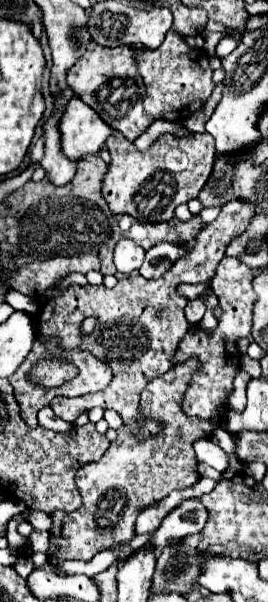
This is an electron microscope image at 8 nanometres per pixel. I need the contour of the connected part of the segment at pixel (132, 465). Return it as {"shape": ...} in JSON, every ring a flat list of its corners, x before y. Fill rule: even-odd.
{"shape":[[188,360,186,366,176,366,170,372,158,376,156,380,152,380,144,392,142,392,142,414,154,420,160,420,164,424,164,430,156,436,150,438,146,442,138,442,136,438,130,438,130,434,126,434,126,428,122,426,118,430,118,438,114,442,110,442,110,448,106,450,106,454,98,460,98,462,90,462,86,466,82,466,76,472,76,488,82,494,82,508,78,508,76,512,52,512,52,528,50,528,50,548,46,552,48,556,48,564,56,566,62,560,92,560,98,552,102,550,110,550,116,544,128,544,134,538,134,522,136,516,140,514,142,508,150,506,152,500,162,500,166,498,172,490,184,490,190,488,192,484,198,482,198,460,194,456,192,450,192,442,198,438,208,438,212,428,210,422,202,420,202,418,186,418,180,410,180,400,182,394,186,392,186,386,192,378,192,374,198,372,198,362,196,360]]}

